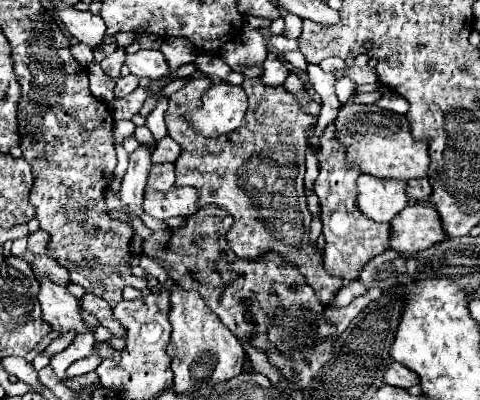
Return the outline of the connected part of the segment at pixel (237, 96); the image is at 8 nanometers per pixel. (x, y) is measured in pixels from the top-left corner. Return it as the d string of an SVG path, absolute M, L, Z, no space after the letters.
M217 82L203 94L203 106L193 110L187 120L195 132L213 138L233 132L241 124L245 110L247 96L243 88Z

